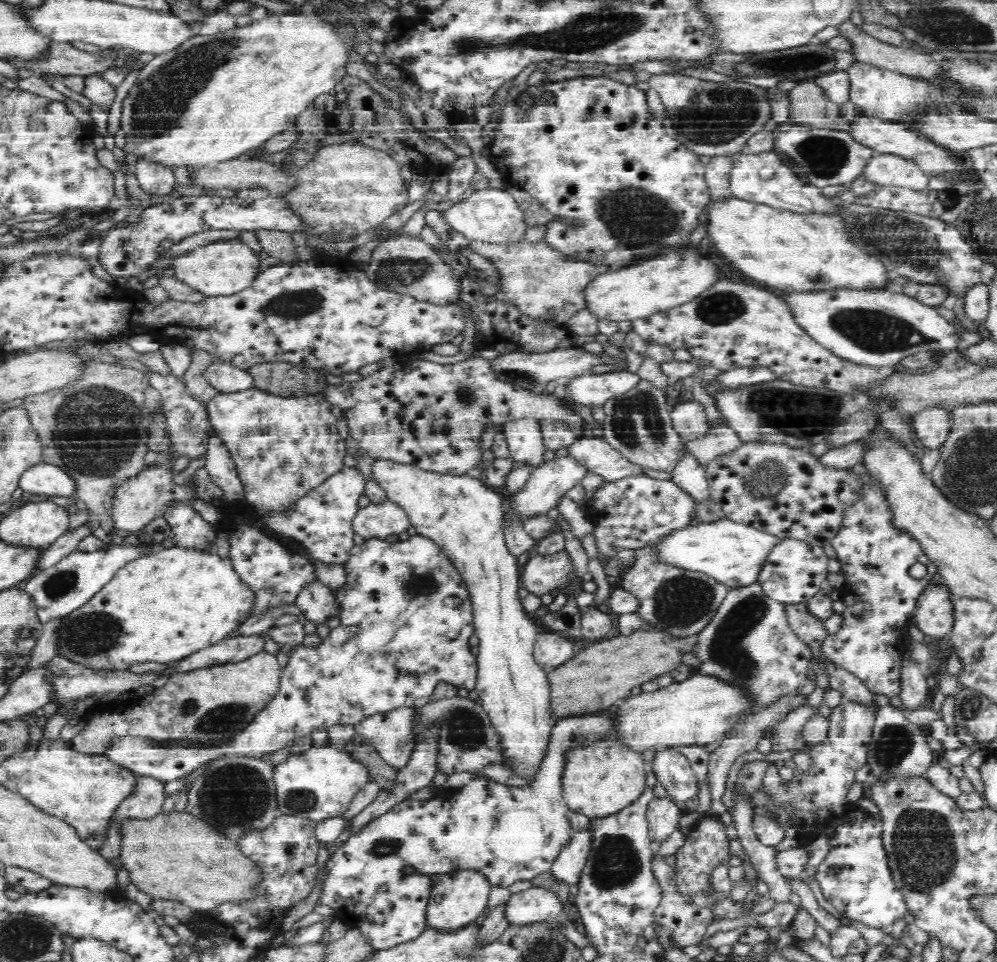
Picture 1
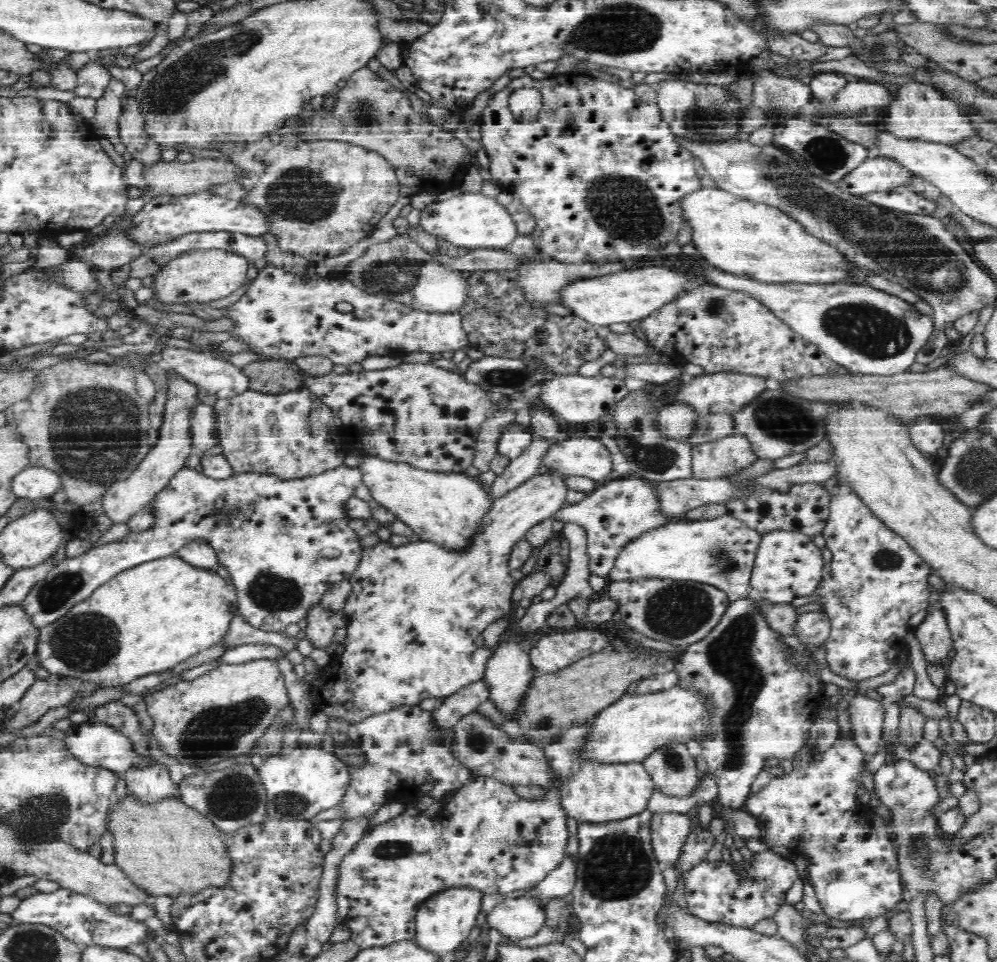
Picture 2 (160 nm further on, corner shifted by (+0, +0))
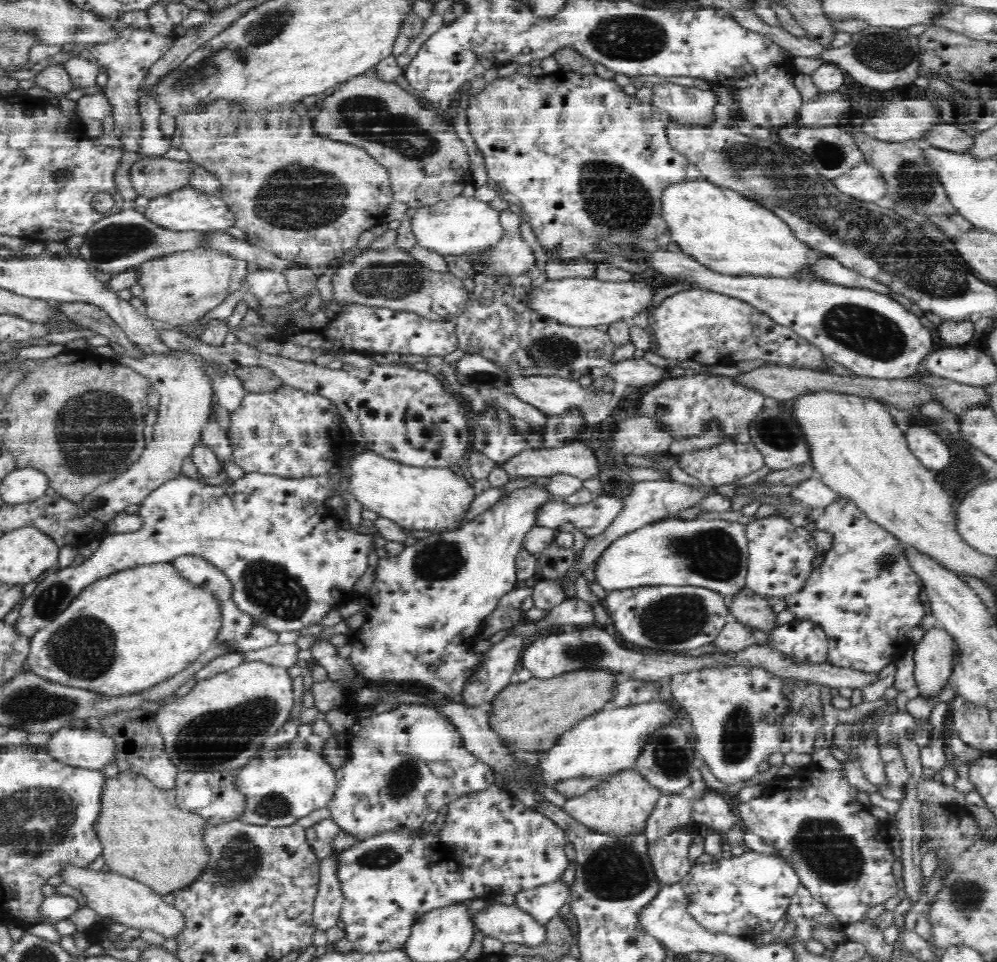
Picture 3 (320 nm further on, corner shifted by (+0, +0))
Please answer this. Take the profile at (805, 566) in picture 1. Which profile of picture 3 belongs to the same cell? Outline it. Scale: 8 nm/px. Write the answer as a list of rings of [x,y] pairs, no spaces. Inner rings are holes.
[[[763,517],[747,526],[749,540],[747,587],[760,596],[785,599],[801,591],[821,559],[813,534],[780,517]]]

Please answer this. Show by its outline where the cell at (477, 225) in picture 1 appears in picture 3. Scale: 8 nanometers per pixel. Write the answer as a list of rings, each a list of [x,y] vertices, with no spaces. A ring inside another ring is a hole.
[[[462,195],[419,208],[412,219],[412,229],[417,244],[440,254],[476,253],[492,248],[505,240],[510,232],[502,226],[502,212],[476,200],[474,196],[465,198]]]

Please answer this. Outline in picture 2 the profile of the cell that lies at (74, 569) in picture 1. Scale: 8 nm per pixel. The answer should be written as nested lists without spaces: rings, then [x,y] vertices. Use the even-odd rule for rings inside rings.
[[[345,464],[298,481],[280,481],[270,475],[258,476],[254,473],[236,473],[226,480],[216,480],[204,473],[197,473],[196,469],[184,467],[153,502],[158,517],[154,526],[137,533],[130,532],[121,540],[92,547],[84,554],[66,557],[46,578],[32,587],[22,605],[28,610],[36,627],[45,628],[66,616],[76,605],[88,600],[97,588],[110,582],[122,571],[175,554],[190,538],[199,536],[209,539],[217,551],[218,563],[228,570],[240,595],[239,614],[248,625],[268,632],[284,631],[290,624],[300,622],[312,604],[320,602],[331,583],[348,580],[358,566],[361,546],[356,531],[349,524],[352,518],[348,515],[346,502],[355,496],[356,488],[362,484],[363,474],[359,467],[348,467]],[[324,550],[338,550],[338,554],[324,556]]]

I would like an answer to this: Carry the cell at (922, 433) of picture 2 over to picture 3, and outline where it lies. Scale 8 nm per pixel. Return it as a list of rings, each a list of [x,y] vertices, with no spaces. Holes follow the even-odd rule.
[[[912,425],[906,432],[910,450],[924,466],[942,474],[950,464],[950,444],[930,428]]]

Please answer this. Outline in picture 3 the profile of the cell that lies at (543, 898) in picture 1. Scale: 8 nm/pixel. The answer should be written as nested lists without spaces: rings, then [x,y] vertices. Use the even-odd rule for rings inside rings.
[[[488,903],[475,916],[474,922],[485,936],[498,938],[503,943],[536,946],[542,944],[546,936],[542,923],[516,903]]]

